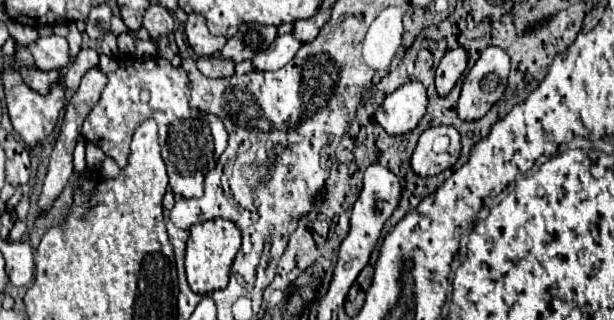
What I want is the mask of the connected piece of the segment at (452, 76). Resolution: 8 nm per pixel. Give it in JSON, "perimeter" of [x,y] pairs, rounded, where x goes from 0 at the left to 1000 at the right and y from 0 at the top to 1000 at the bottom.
{"perimeter":[[[756,150],[730,156],[720,181],[720,194],[710,213],[710,288],[717,306],[730,300],[730,288],[739,275],[752,225],[759,219],[762,194],[762,163]]]}

